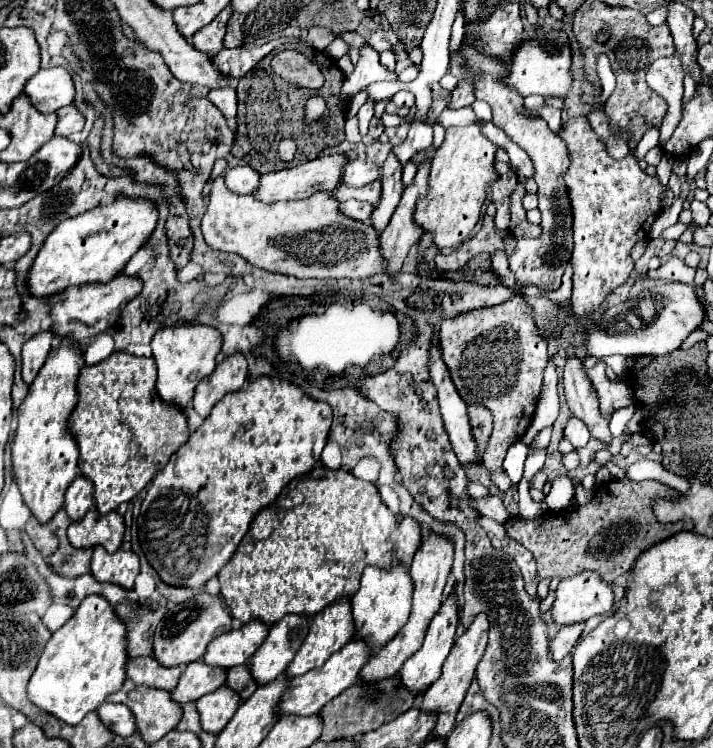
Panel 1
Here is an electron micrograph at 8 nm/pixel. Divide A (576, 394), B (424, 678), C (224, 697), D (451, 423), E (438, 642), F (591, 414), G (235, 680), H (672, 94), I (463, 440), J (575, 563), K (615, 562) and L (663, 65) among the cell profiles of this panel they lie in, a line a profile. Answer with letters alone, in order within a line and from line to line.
A F
B E
C
D I
G
H L
J K

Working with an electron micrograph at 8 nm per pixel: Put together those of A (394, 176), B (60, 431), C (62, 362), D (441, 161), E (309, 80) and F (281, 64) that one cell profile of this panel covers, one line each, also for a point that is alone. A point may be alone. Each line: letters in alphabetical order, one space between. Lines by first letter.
A
B C
D
E F

